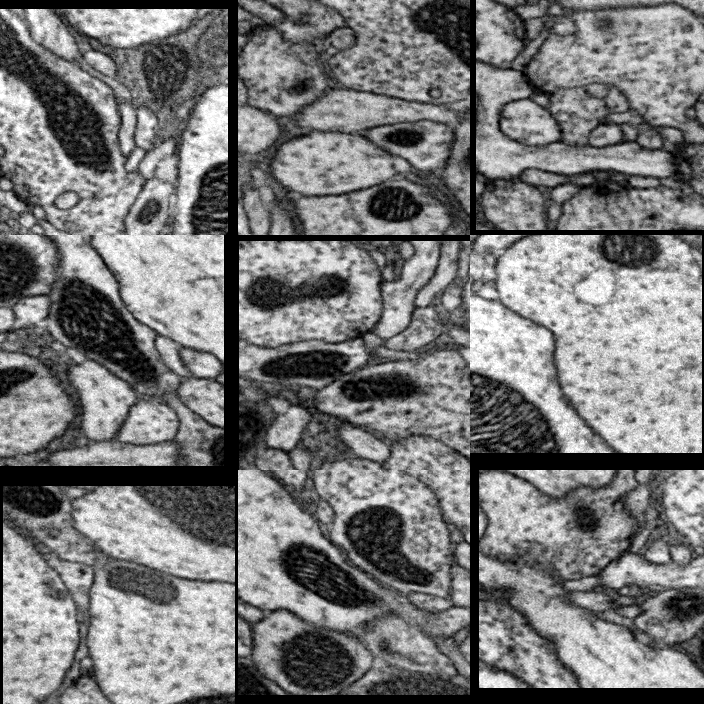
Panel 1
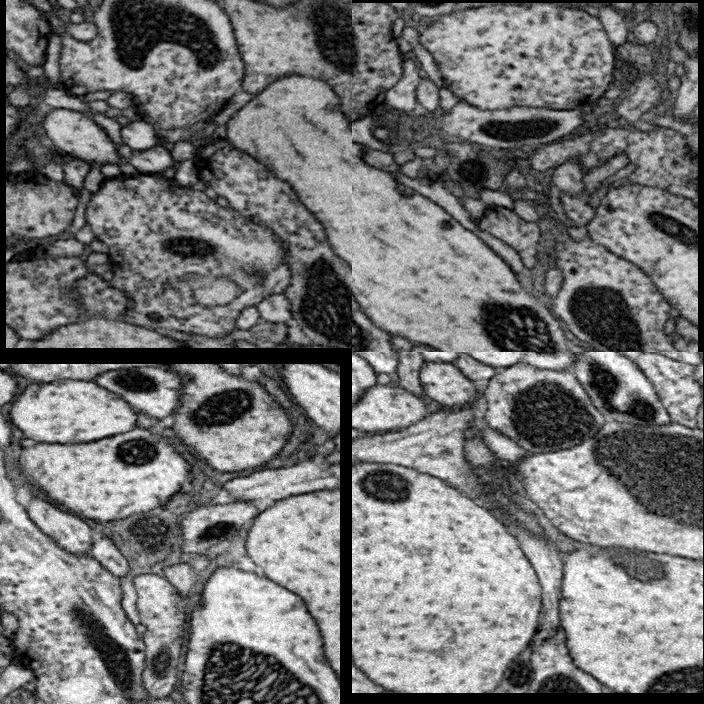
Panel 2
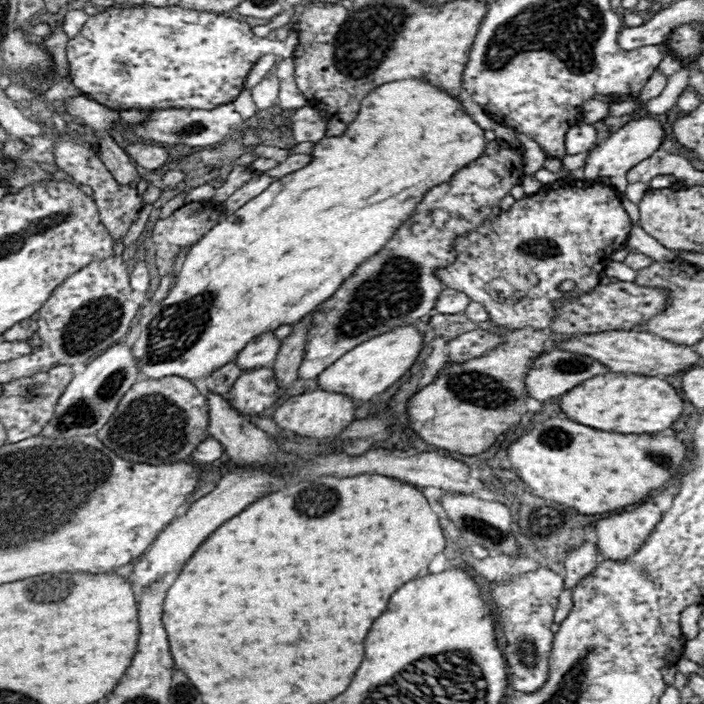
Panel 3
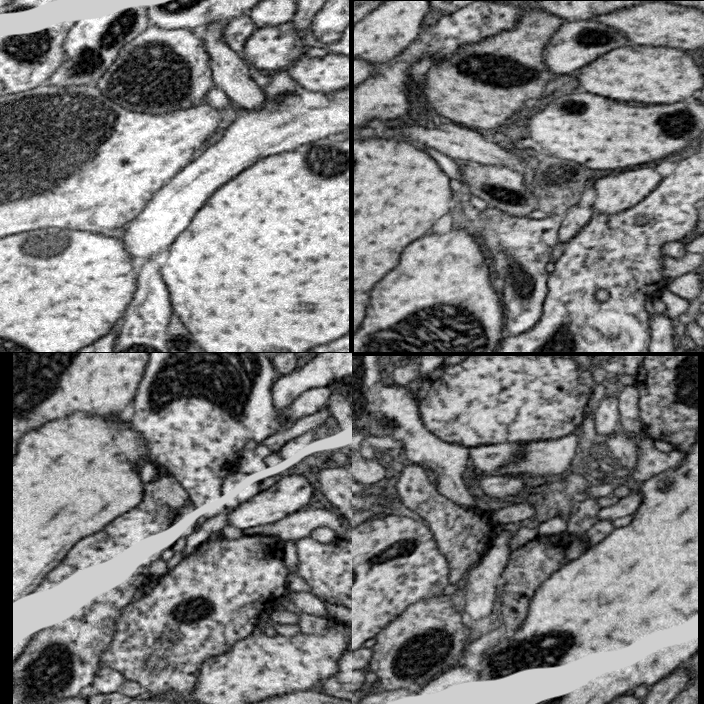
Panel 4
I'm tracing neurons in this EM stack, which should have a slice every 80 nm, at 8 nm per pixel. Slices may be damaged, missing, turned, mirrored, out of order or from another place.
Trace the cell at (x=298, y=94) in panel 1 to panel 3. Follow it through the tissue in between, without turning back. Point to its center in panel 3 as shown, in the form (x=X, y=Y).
(x=691, y=294)

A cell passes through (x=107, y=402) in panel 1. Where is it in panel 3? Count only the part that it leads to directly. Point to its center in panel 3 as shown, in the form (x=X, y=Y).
(x=372, y=367)

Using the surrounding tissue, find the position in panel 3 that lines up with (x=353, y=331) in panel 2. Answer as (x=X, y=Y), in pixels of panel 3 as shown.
(x=341, y=319)

